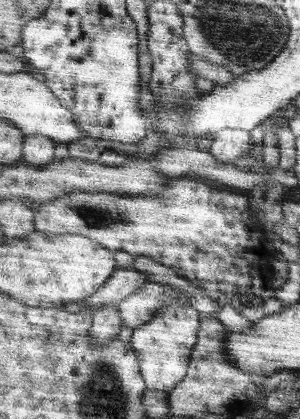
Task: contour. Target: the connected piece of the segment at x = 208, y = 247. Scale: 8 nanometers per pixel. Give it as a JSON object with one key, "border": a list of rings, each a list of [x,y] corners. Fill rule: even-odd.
{"border":[[[175,177],[168,191],[159,196],[127,196],[110,192],[77,192],[67,194],[37,206],[37,229],[47,235],[81,234],[113,251],[129,251],[136,256],[146,255],[159,264],[172,267],[179,275],[203,287],[221,307],[234,303],[235,297],[251,295],[253,275],[251,268],[262,270],[265,280],[271,281],[271,266],[278,250],[261,225],[259,217],[251,210],[251,197],[219,191],[201,181]]]}

